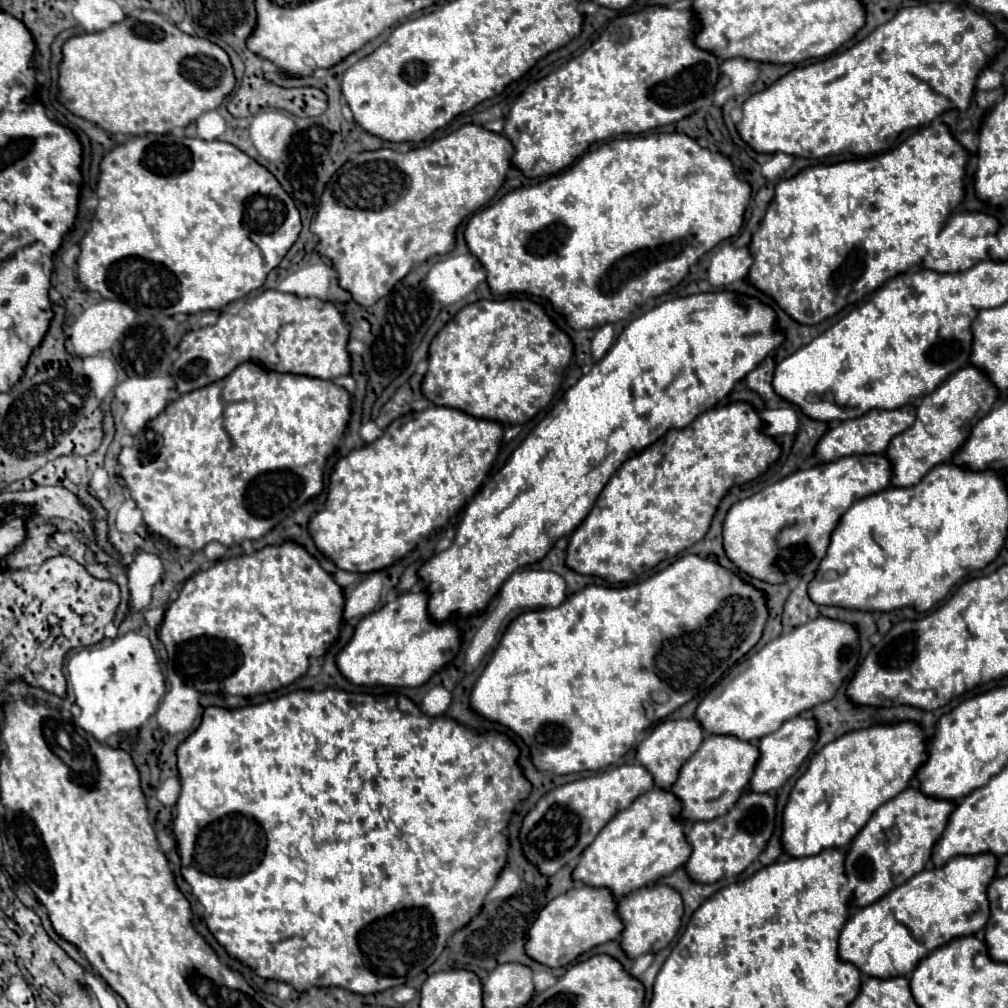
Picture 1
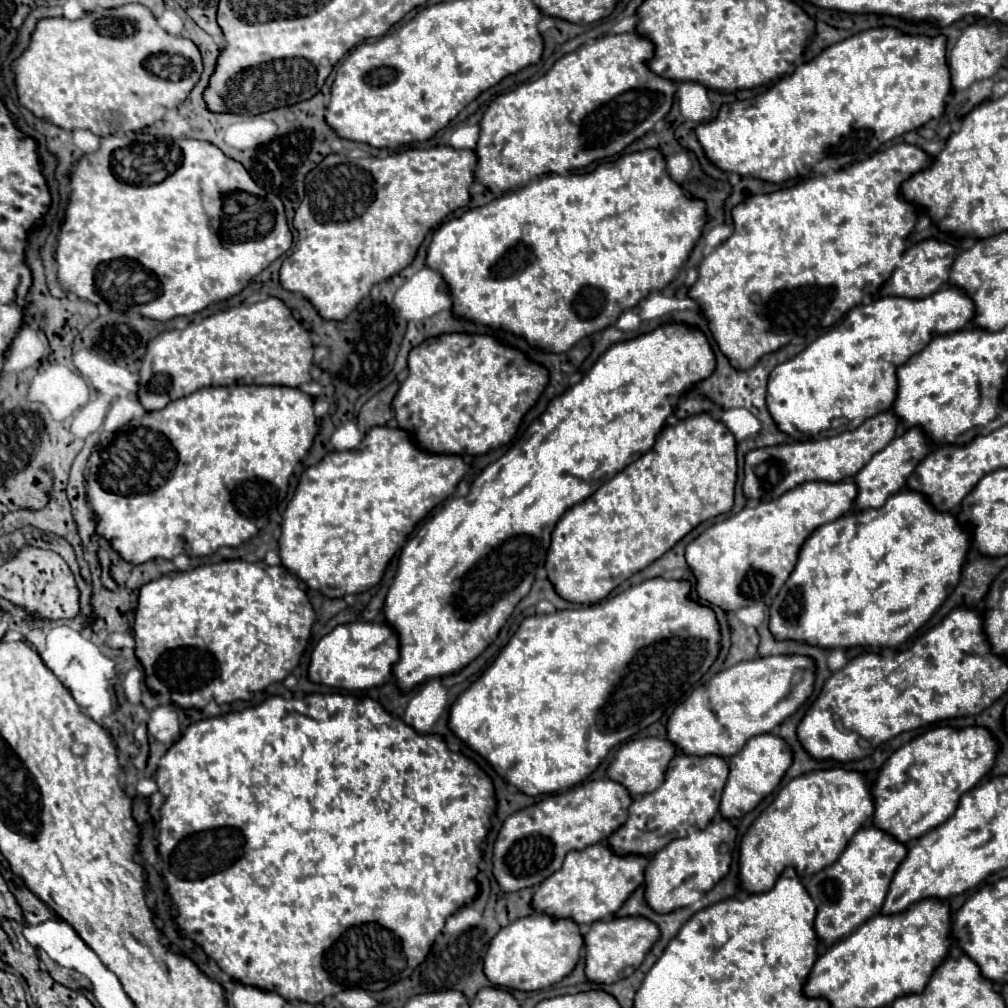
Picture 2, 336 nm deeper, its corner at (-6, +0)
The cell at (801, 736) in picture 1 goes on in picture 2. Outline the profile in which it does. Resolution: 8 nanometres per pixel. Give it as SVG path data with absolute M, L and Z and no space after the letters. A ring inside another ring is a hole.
M766 733L766 735L756 735L756 737L748 739L744 749L728 759L730 773L728 773L724 791L722 791L720 815L724 819L732 821L732 819L740 819L742 815L750 813L766 795L770 795L780 785L790 763L792 763L790 747L778 735Z

